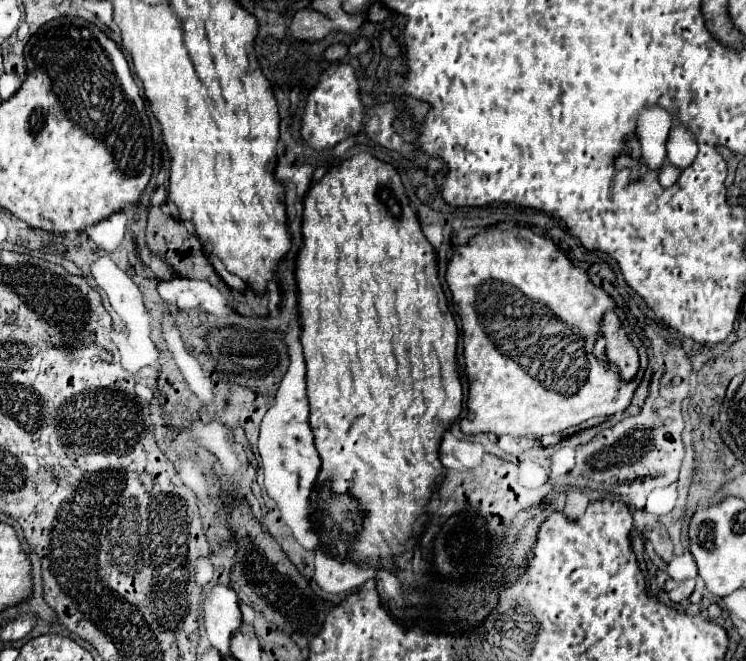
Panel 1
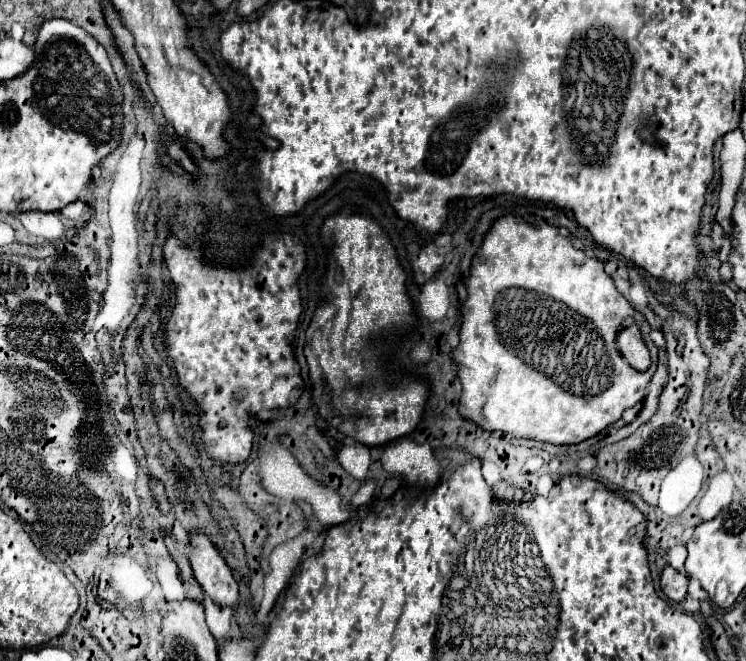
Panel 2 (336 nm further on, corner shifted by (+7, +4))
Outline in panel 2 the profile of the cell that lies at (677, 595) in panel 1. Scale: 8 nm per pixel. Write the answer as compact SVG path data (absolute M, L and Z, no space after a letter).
M666 565L666 569L662 571L662 577L660 577L660 587L666 593L666 597L670 597L672 601L682 601L688 591L688 577L684 573L672 569L670 565Z

